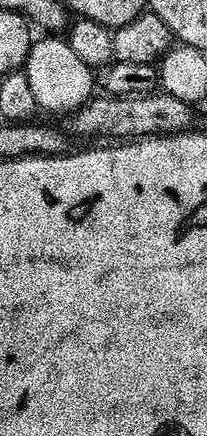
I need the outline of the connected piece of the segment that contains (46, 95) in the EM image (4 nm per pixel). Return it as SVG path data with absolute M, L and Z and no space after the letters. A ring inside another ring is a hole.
M42 38L30 49L30 57L24 69L32 82L32 91L36 94L36 102L43 113L55 112L65 117L67 114L79 112L84 105L95 99L96 72L82 61L76 50L62 38ZM95 76L95 80L94 80Z

